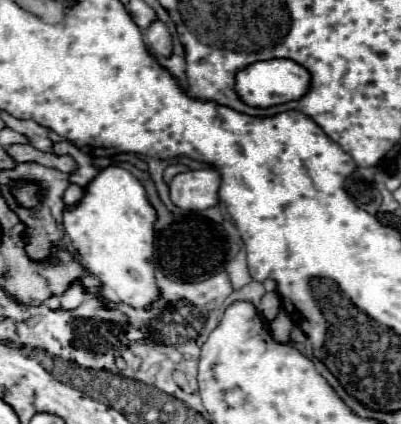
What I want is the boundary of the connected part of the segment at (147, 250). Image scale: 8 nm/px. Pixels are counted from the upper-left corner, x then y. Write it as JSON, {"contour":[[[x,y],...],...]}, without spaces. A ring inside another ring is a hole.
{"contour":[[[112,163],[100,169],[84,189],[84,199],[76,209],[64,209],[62,223],[88,271],[92,271],[116,299],[132,307],[150,307],[158,295],[150,263],[154,251],[154,219],[156,211],[146,197],[144,185],[128,169]]]}

